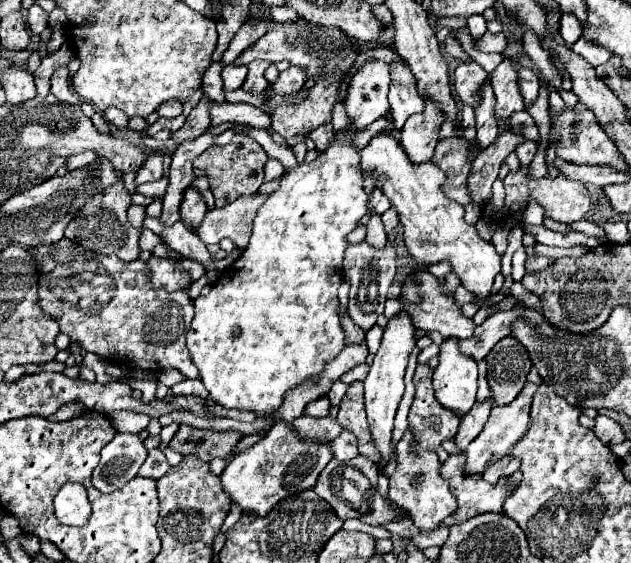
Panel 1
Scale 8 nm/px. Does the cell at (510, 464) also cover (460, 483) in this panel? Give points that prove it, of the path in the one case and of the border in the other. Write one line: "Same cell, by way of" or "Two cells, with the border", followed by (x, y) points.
Two cells, with the border (482, 476), (482, 478), (487, 483), (490, 484), (497, 484), (501, 479), (509, 478)

